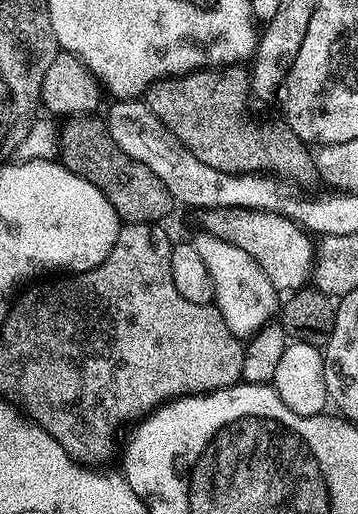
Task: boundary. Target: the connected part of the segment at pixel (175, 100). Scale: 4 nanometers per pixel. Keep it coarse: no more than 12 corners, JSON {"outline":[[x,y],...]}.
{"outline":[[203,67],[143,101],[203,165],[318,182],[310,144],[245,116],[250,72]]}

